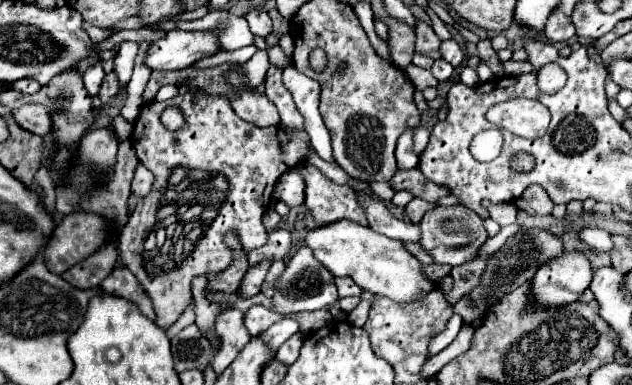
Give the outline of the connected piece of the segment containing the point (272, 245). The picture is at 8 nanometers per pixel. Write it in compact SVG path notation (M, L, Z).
M274 229L268 233L266 245L254 249L254 253L248 253L248 265L254 267L262 261L284 261L292 249L292 237L286 229Z

